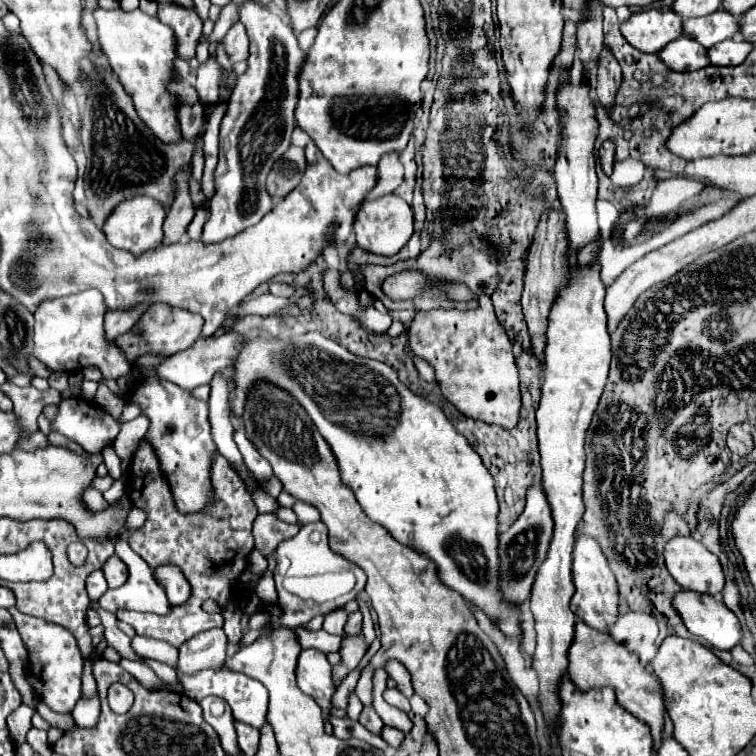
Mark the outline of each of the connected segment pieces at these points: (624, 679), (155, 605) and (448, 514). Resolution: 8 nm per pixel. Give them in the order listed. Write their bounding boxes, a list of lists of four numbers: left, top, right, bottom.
[[569,623,667,751],[99,535,171,615],[231,331,521,635]]

